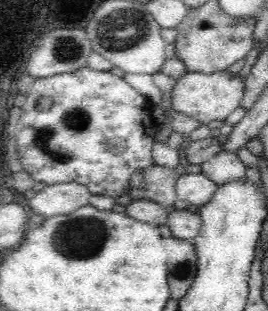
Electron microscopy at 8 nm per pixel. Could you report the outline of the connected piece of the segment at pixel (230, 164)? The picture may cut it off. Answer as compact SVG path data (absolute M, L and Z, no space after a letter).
M220 150L218 154L214 154L212 158L202 162L201 172L219 186L244 178L246 176L246 167L242 160L243 153L226 152Z

